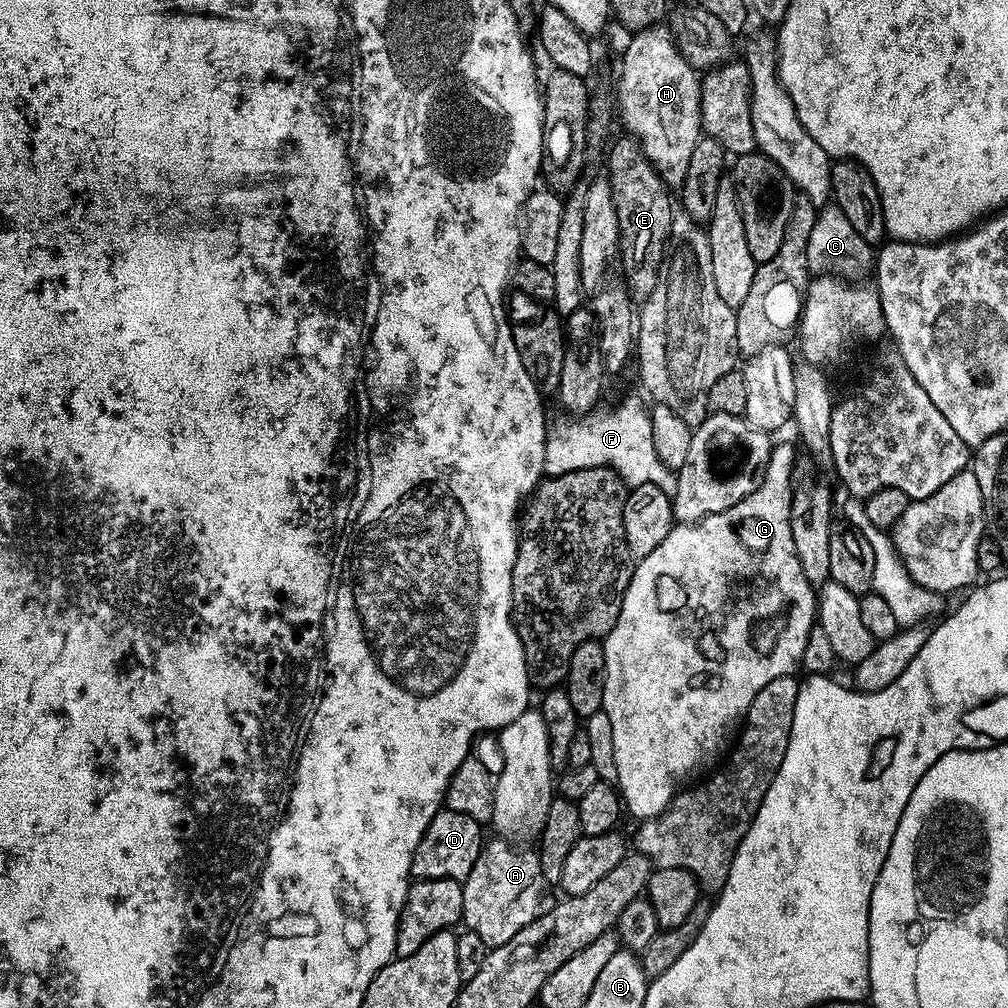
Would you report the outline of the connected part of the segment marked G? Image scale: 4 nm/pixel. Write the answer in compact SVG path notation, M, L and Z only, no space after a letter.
M777 443L770 454L766 474L758 490L754 490L754 494L730 506L730 510L720 512L716 516L708 516L699 524L677 523L670 530L670 534L666 534L662 546L657 546L651 554L646 554L646 558L633 567L632 581L622 598L622 610L618 614L618 622L602 641L606 654L606 682L602 711L606 714L606 718L610 718L610 726L614 729L615 783L618 785L627 815L629 812L630 815L637 816L637 821L656 819L667 810L668 805L676 799L685 785L711 773L725 759L734 740L732 727L735 724L737 727L748 715L748 707L750 702L754 702L758 690L762 690L766 682L774 682L774 678L793 675L797 671L795 668L804 660L808 639L811 638L812 628L814 632L814 625L818 620L818 596L798 562L798 554L794 550L794 534L790 530L790 506L794 473L797 468L795 450L788 444Z

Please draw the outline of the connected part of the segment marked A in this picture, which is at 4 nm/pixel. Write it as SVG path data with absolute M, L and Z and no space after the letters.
M496 838L481 847L478 862L474 862L474 870L462 881L464 885L464 919L463 927L469 932L478 934L489 949L502 946L522 930L522 926L530 926L542 914L546 914L553 906L553 885L546 882L546 874L542 874L542 862L539 851L528 848L515 848L504 838Z

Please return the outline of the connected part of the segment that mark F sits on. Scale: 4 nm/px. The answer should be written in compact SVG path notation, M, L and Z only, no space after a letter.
M628 396L617 408L609 412L593 411L589 415L581 415L579 418L572 418L569 424L560 424L554 428L554 434L549 435L548 441L544 444L544 470L548 476L561 476L574 470L583 468L612 468L623 478L629 489L638 486L658 486L667 496L676 495L677 473L665 466L662 458L654 451L654 430L652 429L652 418L649 409L636 396Z

